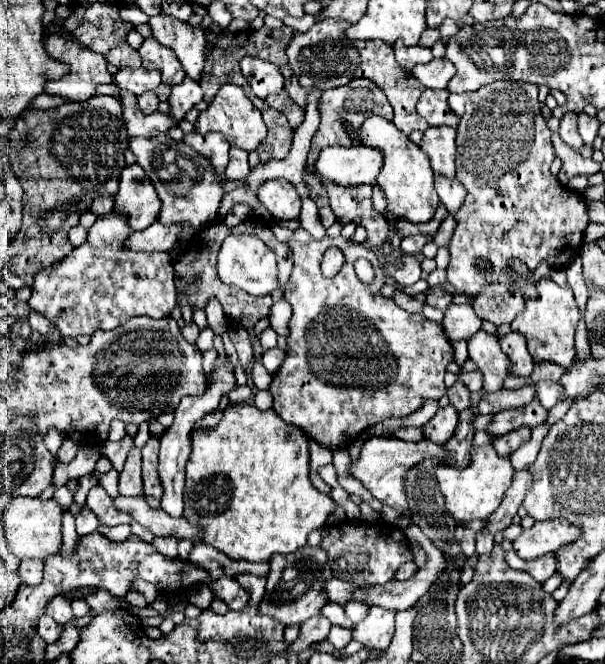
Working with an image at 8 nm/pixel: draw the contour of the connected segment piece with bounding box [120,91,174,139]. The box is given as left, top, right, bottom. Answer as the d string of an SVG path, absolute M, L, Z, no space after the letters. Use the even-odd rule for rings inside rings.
M120 91L122 95L122 109L124 109L124 119L126 119L126 129L130 137L156 137L160 133L166 133L174 123L166 113L160 115L144 115L138 113L136 109L136 97L130 93Z

